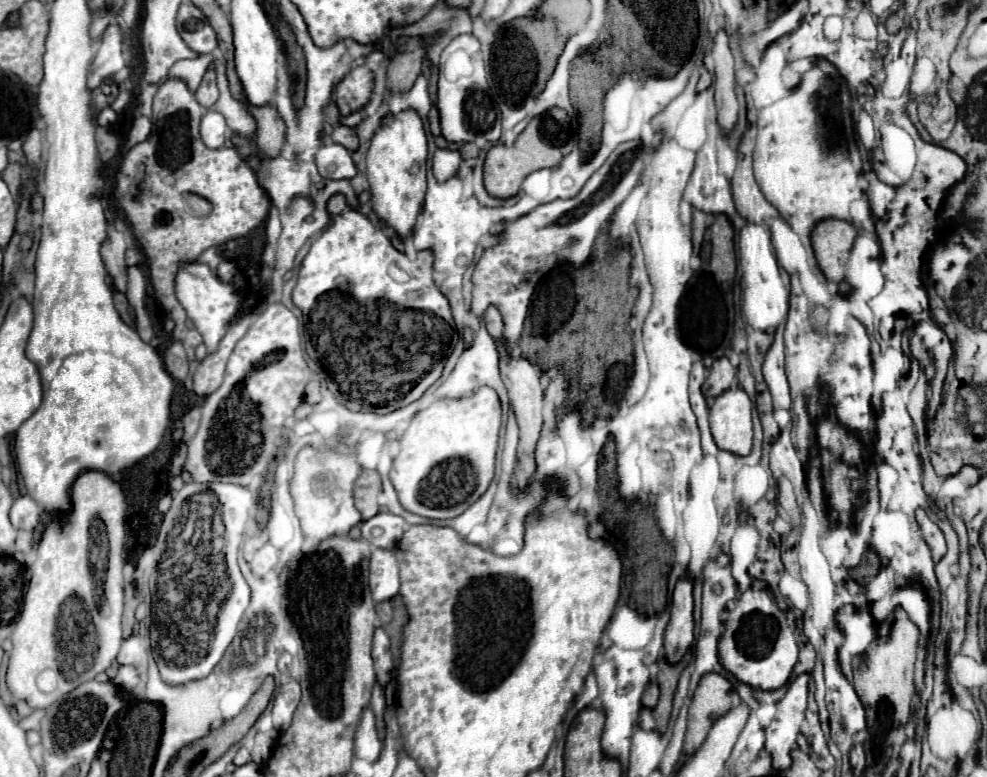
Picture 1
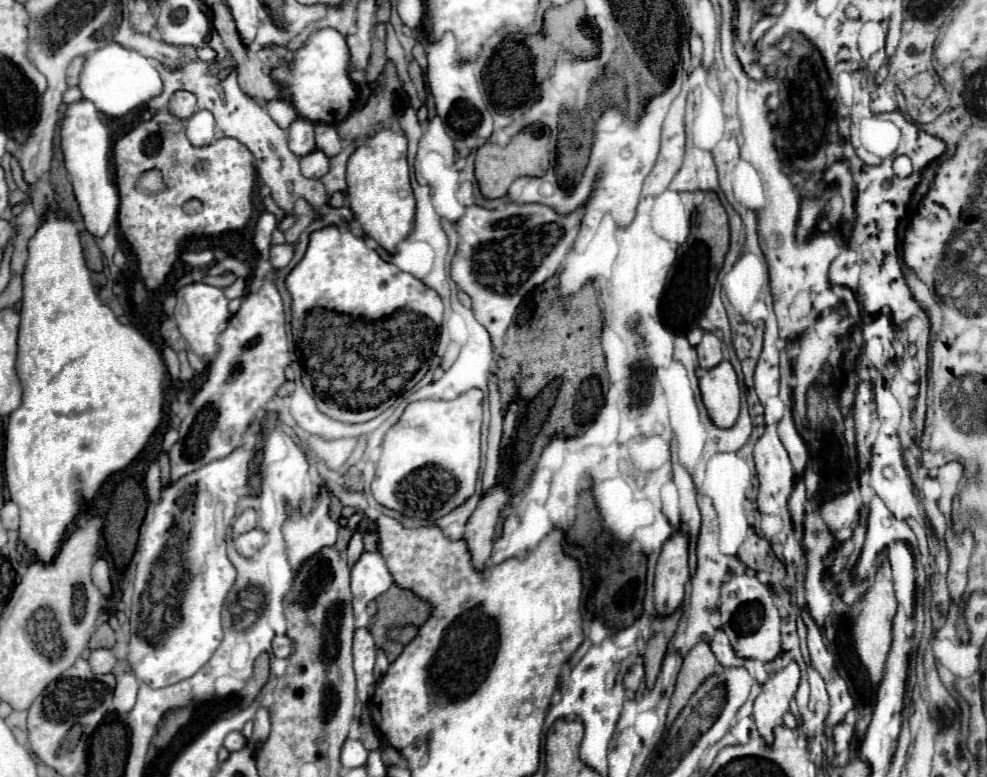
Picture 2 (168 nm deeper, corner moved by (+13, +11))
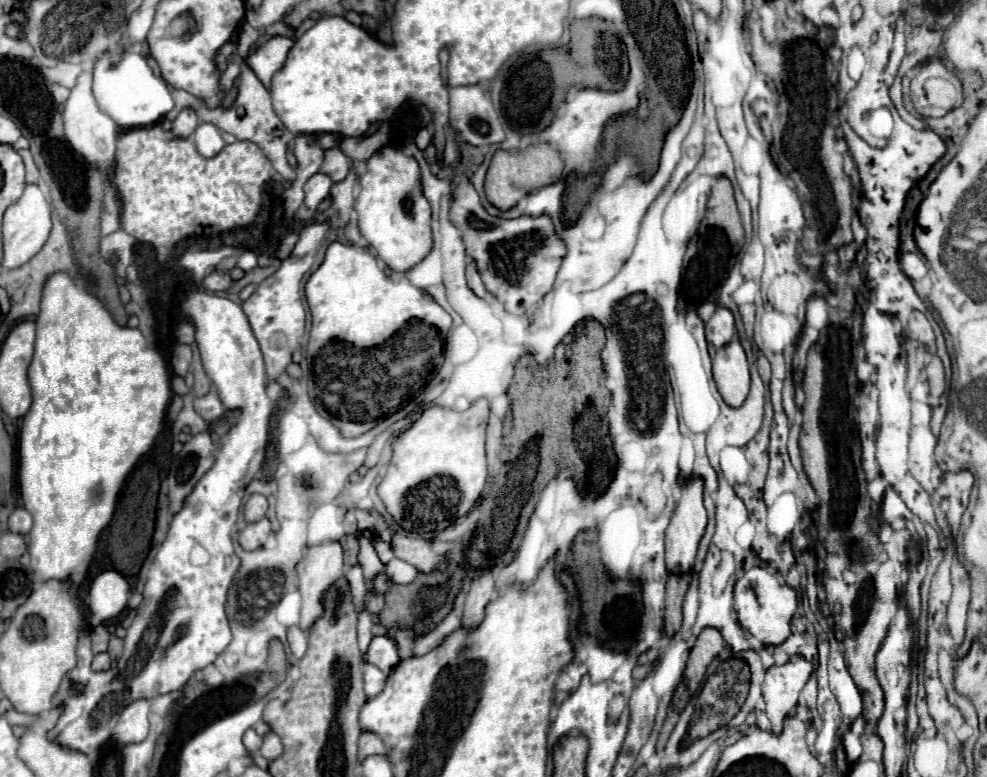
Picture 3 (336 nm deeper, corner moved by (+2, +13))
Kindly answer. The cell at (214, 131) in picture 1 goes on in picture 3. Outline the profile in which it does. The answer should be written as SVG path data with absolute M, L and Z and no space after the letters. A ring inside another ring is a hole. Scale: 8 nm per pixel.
M200 124L196 132L192 134L192 142L200 156L212 158L224 148L224 140L220 136L220 130L214 124Z

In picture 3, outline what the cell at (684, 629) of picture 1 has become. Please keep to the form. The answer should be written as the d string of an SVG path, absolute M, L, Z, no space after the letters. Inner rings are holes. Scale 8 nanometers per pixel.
M698 476L690 478L682 484L680 502L676 504L672 518L670 518L670 524L666 528L666 566L668 566L668 572L682 574L682 572L692 570L696 550L698 550L700 538L704 534L704 528L706 528L706 508L702 502L702 486L704 486L704 482Z

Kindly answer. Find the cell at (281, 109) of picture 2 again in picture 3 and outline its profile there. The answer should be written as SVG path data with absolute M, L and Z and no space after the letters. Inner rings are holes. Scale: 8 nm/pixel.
M272 36L268 42L264 42L258 50L254 50L248 58L250 68L256 72L260 82L270 88L270 80L274 72L278 72L288 56L288 50L292 48L292 40L286 36Z

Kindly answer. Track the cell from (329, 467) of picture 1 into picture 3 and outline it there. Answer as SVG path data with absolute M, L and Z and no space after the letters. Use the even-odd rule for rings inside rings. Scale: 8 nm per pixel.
M338 542L312 546L308 548L306 560L298 562L298 588L302 594L302 620L300 628L308 632L316 620L320 620L320 612L324 612L324 592L344 576L342 566L342 548Z

